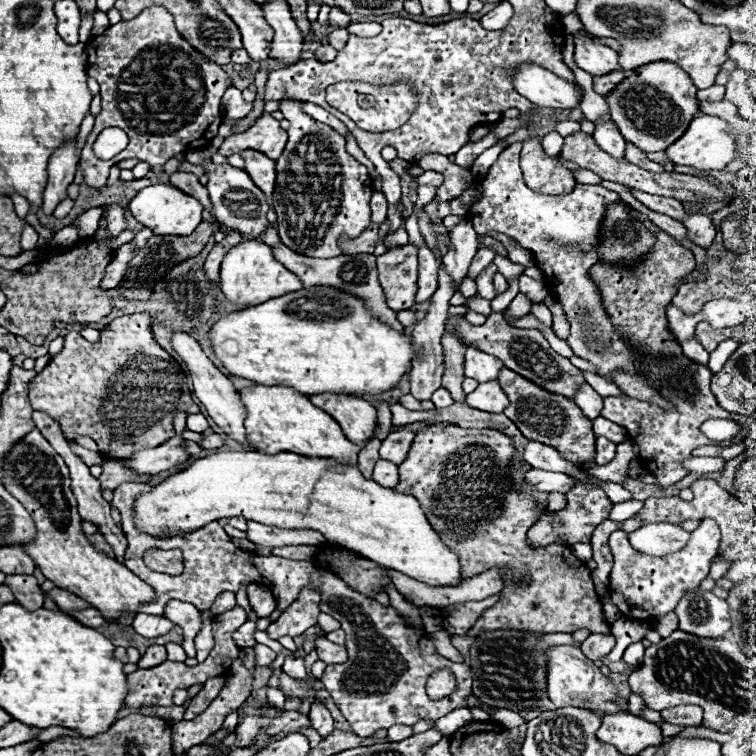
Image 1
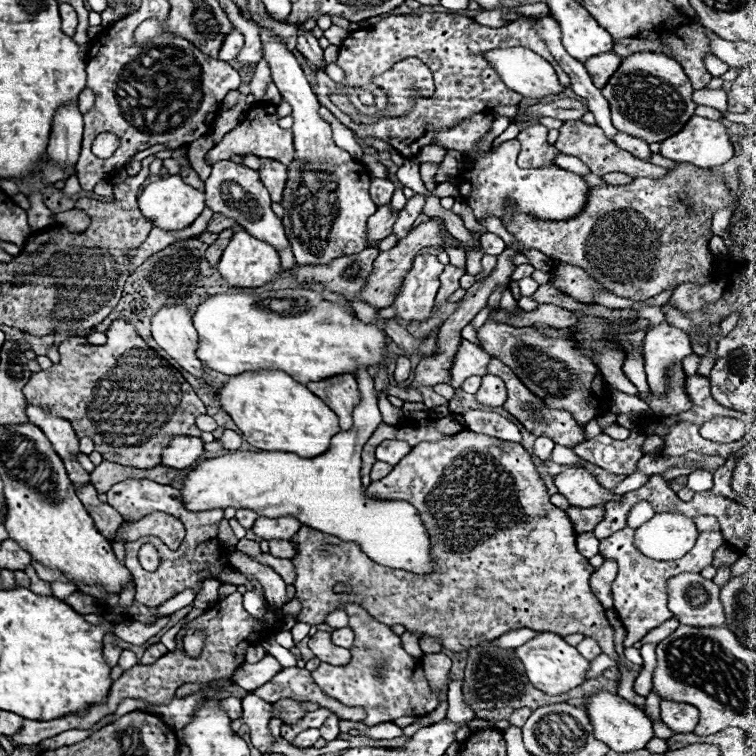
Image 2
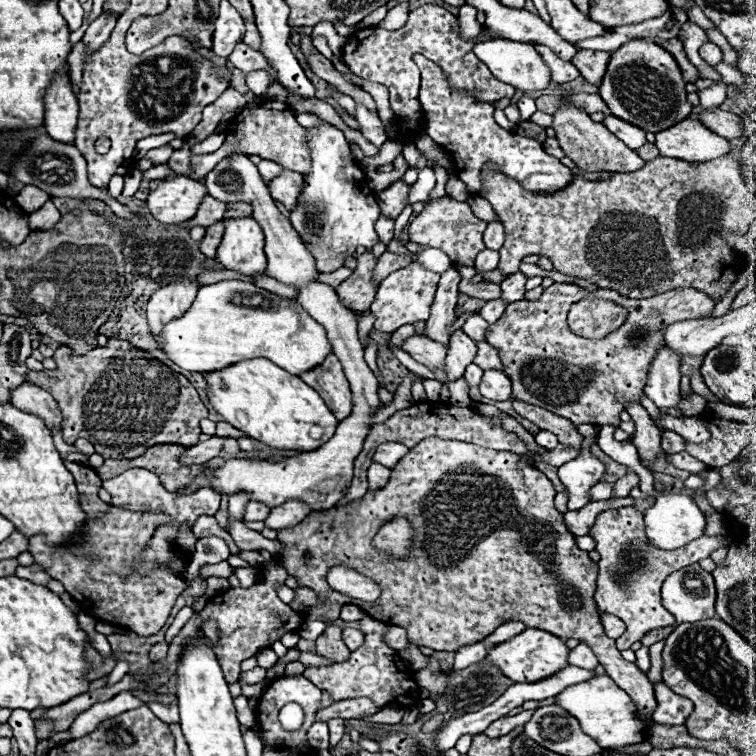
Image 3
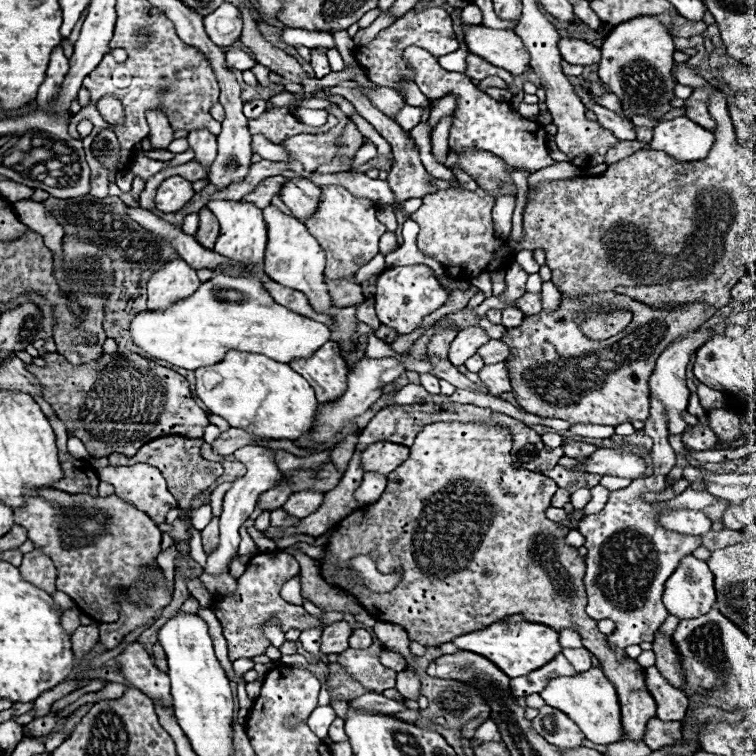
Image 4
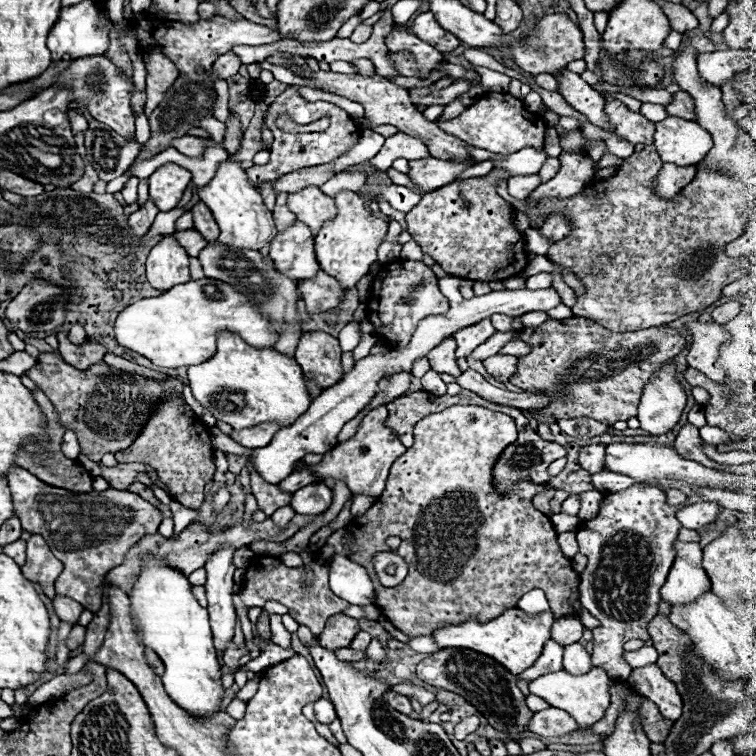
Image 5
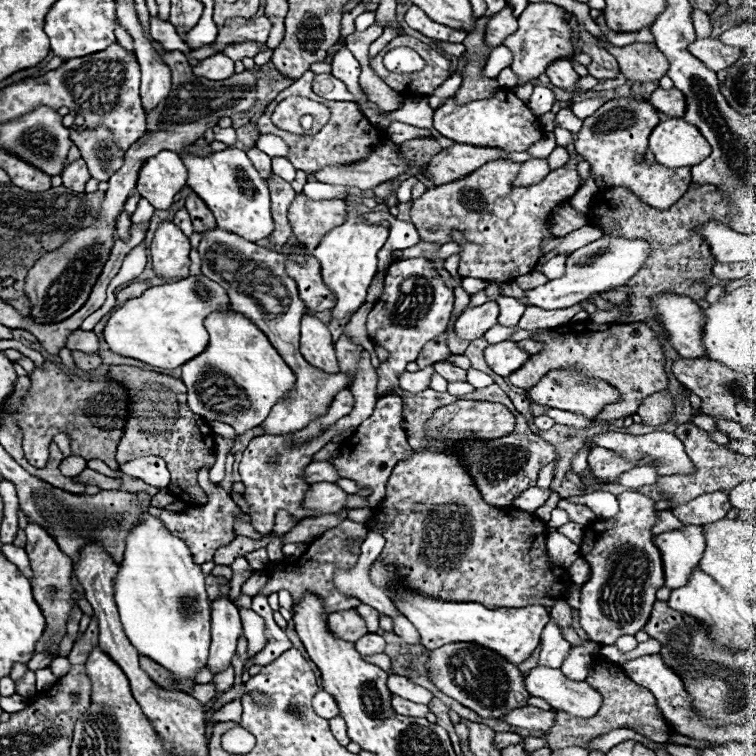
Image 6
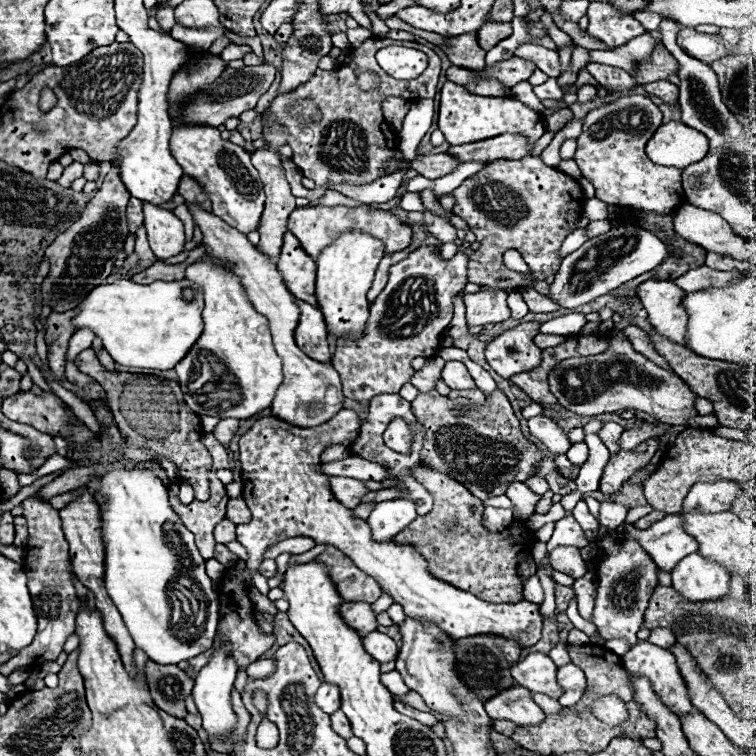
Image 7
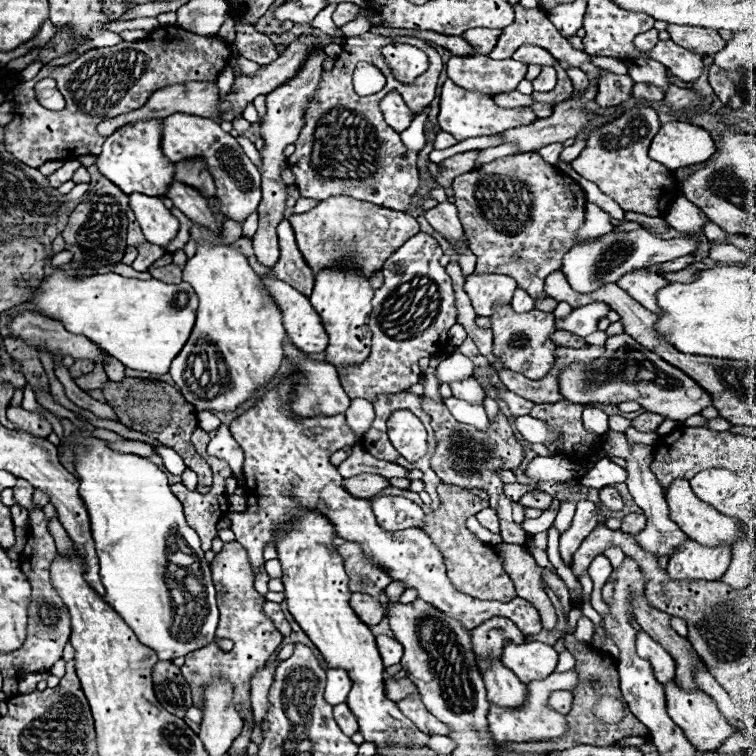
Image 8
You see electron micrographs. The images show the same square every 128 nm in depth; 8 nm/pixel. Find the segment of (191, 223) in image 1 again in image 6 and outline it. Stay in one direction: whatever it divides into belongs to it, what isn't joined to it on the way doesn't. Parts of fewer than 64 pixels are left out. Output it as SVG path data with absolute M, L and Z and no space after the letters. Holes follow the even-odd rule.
M160 152L148 158L138 174L136 190L156 210L168 210L174 196L186 186L186 166L176 152Z

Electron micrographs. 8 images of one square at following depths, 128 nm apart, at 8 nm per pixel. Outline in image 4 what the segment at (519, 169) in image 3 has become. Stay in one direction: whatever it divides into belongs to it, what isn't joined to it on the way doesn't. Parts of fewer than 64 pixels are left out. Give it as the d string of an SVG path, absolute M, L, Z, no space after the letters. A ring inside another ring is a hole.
M410 46L404 50L404 58L410 60L414 66L414 81L421 92L428 99L441 99L449 94L454 94L458 101L452 126L450 126L450 136L448 136L448 146L452 150L462 152L464 148L478 148L478 150L488 150L500 156L508 166L528 170L528 172L538 172L546 166L556 164L546 150L546 130L538 122L526 120L520 114L512 112L506 102L496 102L484 92L480 92L468 76L460 72L448 72L438 64L438 58L434 58L430 52Z

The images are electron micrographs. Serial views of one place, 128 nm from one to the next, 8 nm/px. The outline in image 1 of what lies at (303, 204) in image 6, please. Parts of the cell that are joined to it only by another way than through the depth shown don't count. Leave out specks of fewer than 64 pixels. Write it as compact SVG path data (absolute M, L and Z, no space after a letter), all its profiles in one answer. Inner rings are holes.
M240 152L244 158L244 170L250 174L254 184L266 194L272 196L274 192L274 182L276 182L276 170L274 170L274 160L268 156L262 156L262 152Z

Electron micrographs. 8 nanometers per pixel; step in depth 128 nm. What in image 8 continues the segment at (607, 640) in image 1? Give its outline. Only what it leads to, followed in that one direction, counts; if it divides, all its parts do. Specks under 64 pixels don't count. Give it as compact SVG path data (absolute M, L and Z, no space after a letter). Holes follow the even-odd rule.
M570 670L570 672L554 672L546 680L530 682L528 684L530 696L528 696L528 702L526 702L524 708L520 708L520 710L504 710L504 708L498 708L498 706L490 706L488 722L490 722L490 734L492 734L492 738L496 742L526 742L530 738L540 740L540 738L556 738L556 736L562 736L566 732L566 720L564 720L562 714L548 712L546 700L548 700L548 694L550 692L557 690L573 691L576 686L578 686L576 670Z

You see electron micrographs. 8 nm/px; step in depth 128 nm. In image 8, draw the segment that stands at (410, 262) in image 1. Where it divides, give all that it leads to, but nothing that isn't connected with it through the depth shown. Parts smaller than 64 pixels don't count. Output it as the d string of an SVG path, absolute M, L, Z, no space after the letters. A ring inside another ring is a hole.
M538 152L532 154L514 154L506 158L498 158L490 164L480 166L478 170L466 172L452 182L454 198L458 206L458 214L462 218L462 228L468 238L468 246L478 258L476 270L478 274L484 272L502 272L516 280L518 288L530 292L534 300L546 298L544 296L544 278L562 266L564 254L580 244L574 240L576 230L584 224L584 192L582 188L562 170L550 166L542 160ZM288 220L280 222L278 238L280 238L280 260L272 268L272 274L278 276L280 280L286 280L286 284L290 284L292 288L298 288L298 292L310 296L314 286L314 272L310 272L310 266L298 252L294 230ZM512 254L520 256L520 262L512 262Z

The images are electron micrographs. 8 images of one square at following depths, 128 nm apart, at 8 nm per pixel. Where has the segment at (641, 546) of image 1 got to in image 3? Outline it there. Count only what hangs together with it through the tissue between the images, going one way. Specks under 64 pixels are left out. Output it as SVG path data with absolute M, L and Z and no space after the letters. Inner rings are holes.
M658 496L654 506L644 514L646 536L650 544L662 550L682 548L704 534L706 518L690 496Z

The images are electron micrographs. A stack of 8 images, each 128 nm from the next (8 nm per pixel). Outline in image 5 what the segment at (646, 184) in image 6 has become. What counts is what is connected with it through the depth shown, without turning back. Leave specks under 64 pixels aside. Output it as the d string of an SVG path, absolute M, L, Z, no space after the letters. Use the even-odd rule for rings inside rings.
M620 100L606 102L606 114L610 118L610 124L616 126L616 132L620 138L632 142L632 144L652 144L654 138L654 122L646 120L642 114L630 112ZM664 163L662 169L656 178L656 192L662 198L674 198L696 174L694 166L678 166L670 163Z

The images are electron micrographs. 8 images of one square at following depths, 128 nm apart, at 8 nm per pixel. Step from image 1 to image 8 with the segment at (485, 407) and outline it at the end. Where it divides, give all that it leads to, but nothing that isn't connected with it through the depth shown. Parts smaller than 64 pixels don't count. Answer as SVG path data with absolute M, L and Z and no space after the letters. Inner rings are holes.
M510 304L496 306L496 312L492 314L492 332L494 332L494 356L502 360L502 366L514 372L522 372L524 376L538 380L550 372L554 364L554 350L556 344L550 342L550 334L554 332L554 314L546 314L540 310L530 310L524 314L518 314L512 310Z

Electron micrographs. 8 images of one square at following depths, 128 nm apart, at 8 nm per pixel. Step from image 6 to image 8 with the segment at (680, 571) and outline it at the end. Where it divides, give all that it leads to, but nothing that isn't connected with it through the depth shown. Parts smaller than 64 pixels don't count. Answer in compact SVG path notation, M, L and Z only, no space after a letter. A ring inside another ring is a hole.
M608 430L604 434L604 450L610 454L610 456L620 456L626 460L626 472L628 472L628 490L630 494L634 496L634 502L644 510L646 518L648 518L648 524L642 532L638 532L634 536L634 540L638 540L638 544L642 544L642 548L646 548L646 552L654 552L656 558L662 558L662 556L672 556L672 552L678 548L678 544L682 544L682 540L688 540L688 536L678 528L676 522L670 520L668 516L668 504L664 500L664 494L662 494L662 486L658 484L656 476L650 472L650 460L654 460L654 448L650 444L630 444L626 440L626 434L624 432L614 432L614 430Z

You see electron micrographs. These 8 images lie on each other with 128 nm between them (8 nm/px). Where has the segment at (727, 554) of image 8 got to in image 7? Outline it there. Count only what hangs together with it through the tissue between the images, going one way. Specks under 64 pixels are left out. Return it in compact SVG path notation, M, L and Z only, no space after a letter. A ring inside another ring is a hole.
M696 552L678 562L672 572L672 586L684 600L722 600L728 598L730 576Z

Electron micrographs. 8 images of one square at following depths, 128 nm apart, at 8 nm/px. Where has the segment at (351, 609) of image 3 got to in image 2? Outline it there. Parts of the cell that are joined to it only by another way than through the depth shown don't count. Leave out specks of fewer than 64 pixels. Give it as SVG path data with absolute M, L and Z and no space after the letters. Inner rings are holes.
M336 610L330 618L326 618L326 624L332 628L346 628L348 626L348 616L342 610Z

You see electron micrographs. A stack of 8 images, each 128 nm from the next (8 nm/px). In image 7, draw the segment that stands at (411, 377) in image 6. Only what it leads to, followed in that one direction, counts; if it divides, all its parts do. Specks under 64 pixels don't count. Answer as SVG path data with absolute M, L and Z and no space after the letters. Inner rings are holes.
M439 356L426 358L425 365L421 370L414 373L410 378L410 384L418 390L418 392L429 392L435 389L436 382L441 378L441 372L446 364Z

